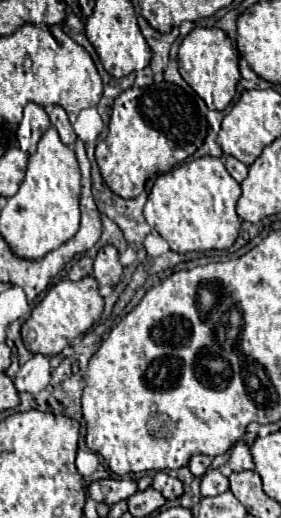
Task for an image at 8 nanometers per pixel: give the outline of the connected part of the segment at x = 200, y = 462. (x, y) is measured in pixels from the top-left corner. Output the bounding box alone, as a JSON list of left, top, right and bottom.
[189,455,211,475]

